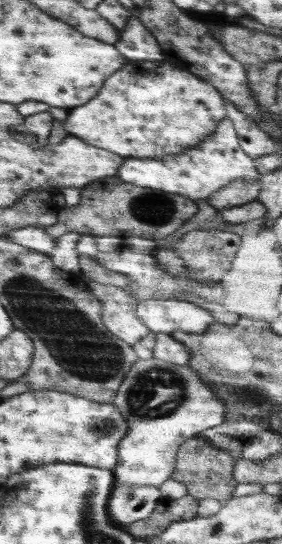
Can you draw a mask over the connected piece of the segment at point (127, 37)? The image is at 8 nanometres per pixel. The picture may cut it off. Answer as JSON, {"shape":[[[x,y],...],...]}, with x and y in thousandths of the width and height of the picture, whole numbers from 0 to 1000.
{"shape":[[[461,33],[454,44],[426,57],[418,77],[404,77],[408,90],[426,94],[461,112],[567,112],[578,96],[560,75],[496,40],[493,33]]]}

